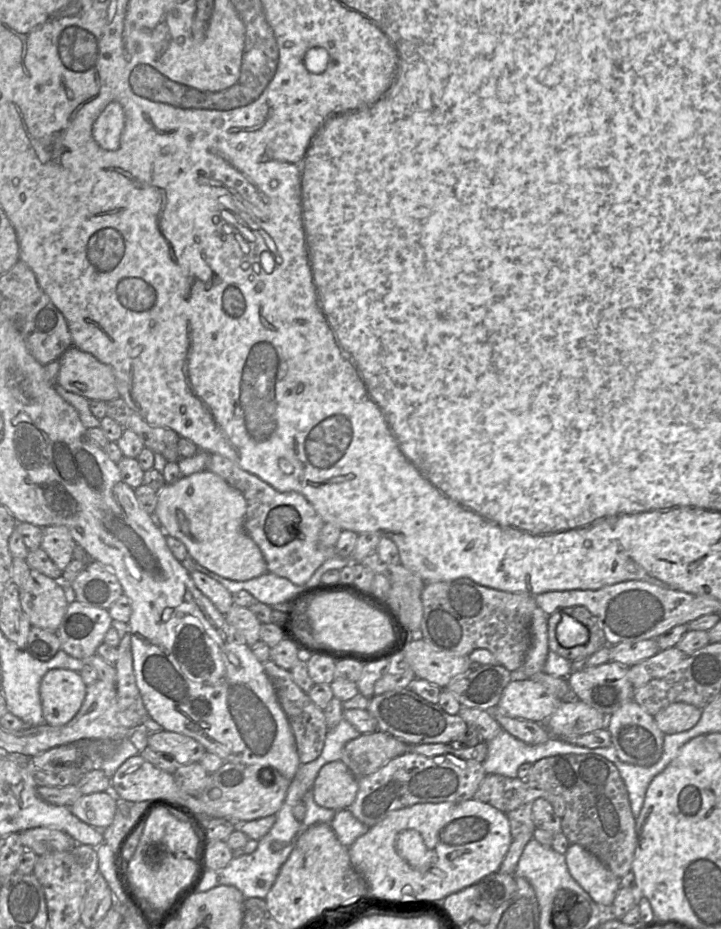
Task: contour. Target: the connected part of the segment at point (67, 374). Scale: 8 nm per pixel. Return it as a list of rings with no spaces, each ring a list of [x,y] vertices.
[[[75,346],[59,358],[58,384],[88,400],[108,402],[120,397],[112,367]]]

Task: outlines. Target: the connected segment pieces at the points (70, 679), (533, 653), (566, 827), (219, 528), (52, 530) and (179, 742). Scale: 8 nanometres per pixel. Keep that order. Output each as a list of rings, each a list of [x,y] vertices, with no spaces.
[[[51,669],[40,683],[40,699],[44,723],[67,724],[80,710],[87,686],[78,672]]]
[[[538,607],[534,611],[529,627],[530,647],[523,665],[511,672],[513,680],[527,680],[533,675],[543,672],[550,651],[548,646],[548,616]]]
[[[595,753],[551,756],[535,762],[523,780],[531,788],[564,798],[566,810],[561,828],[570,844],[584,847],[618,878],[631,871],[636,848],[636,820],[626,786],[612,762]]]
[[[203,470],[181,477],[173,484],[166,483],[158,491],[154,512],[160,520],[160,529],[163,529],[166,535],[180,540],[185,545],[191,560],[226,579],[247,581],[265,574],[268,570],[260,548],[245,531],[246,510],[246,501],[239,490],[217,474]]]
[[[47,526],[42,530],[43,537],[40,547],[63,571],[73,560],[73,551],[77,543],[66,526]]]
[[[166,730],[149,733],[147,746],[155,752],[174,756],[179,765],[199,762],[206,752],[204,746],[195,739]]]

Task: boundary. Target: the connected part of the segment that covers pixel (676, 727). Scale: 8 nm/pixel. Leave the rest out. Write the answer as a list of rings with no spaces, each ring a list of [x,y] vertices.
[[[673,703],[654,715],[658,728],[665,734],[690,730],[700,720],[702,710],[687,703]]]

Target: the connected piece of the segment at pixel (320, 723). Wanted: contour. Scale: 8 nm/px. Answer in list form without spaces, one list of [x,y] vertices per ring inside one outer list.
[[[270,659],[262,664],[266,674],[274,685],[278,700],[293,731],[300,763],[306,764],[315,760],[322,752],[328,732],[324,711],[293,681],[290,670],[277,666]]]

